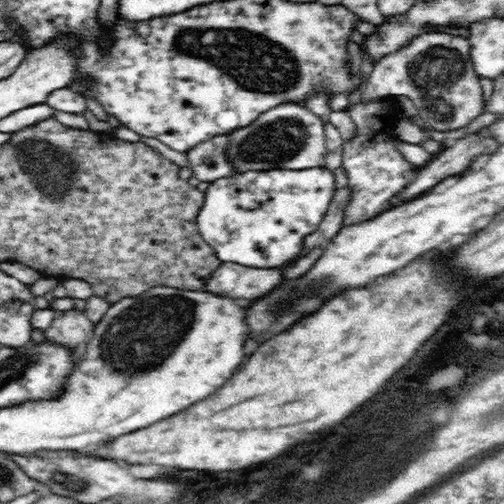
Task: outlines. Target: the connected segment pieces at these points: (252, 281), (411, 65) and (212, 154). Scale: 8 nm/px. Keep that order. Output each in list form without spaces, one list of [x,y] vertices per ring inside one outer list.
[[[221,263],[206,280],[203,290],[230,298],[258,298],[268,294],[284,280],[282,267],[252,268],[236,263]]]
[[[427,32],[415,36],[408,44],[376,62],[361,99],[374,100],[376,96],[388,94],[407,96],[414,103],[422,122],[426,122],[426,114],[436,114],[438,118],[446,118],[444,130],[464,128],[484,109],[481,78],[470,60],[470,48],[466,37],[453,36],[451,32]]]
[[[222,134],[202,141],[186,152],[192,176],[204,182],[214,182],[236,172],[233,161],[225,155],[228,151],[230,134]]]

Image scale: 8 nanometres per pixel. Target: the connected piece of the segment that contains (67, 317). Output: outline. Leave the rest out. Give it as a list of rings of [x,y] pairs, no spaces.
[[[80,310],[55,311],[54,320],[44,335],[46,342],[52,342],[54,346],[78,351],[88,342],[94,325],[95,323]]]

